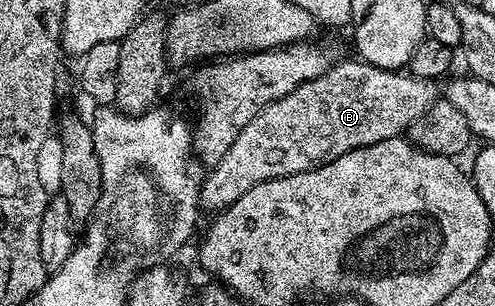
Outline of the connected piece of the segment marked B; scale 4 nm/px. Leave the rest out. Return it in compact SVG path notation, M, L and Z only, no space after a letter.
M336 62L321 77L303 83L293 93L261 108L257 117L253 117L253 121L249 121L249 125L237 133L237 141L229 145L225 157L221 157L221 161L210 168L211 176L204 185L202 182L198 190L202 206L206 210L208 207L211 213L218 213L224 207L233 205L237 197L245 197L245 193L249 193L249 189L261 181L312 171L315 167L324 167L326 163L337 161L337 157L345 157L345 153L353 149L400 138L417 120L425 117L425 113L429 113L434 103L440 102L441 87L438 82L418 79L402 70L386 71L372 63L354 62Z

